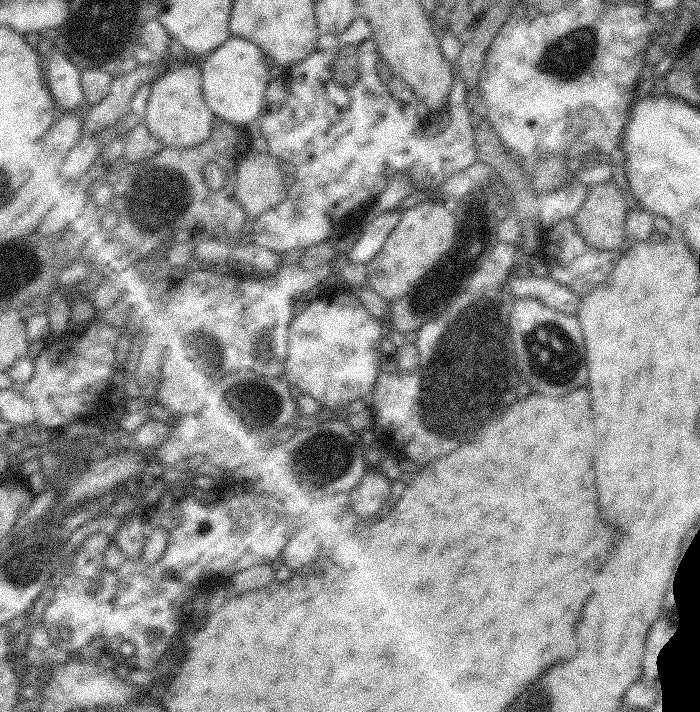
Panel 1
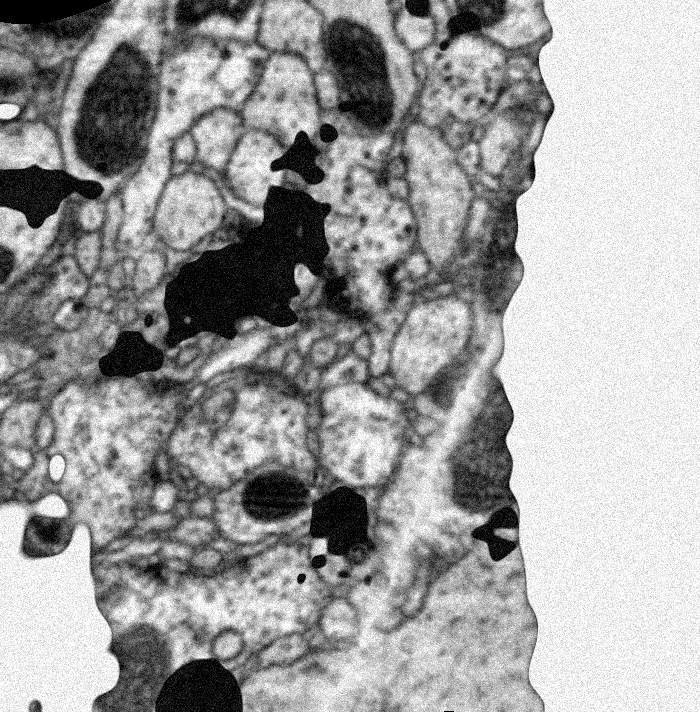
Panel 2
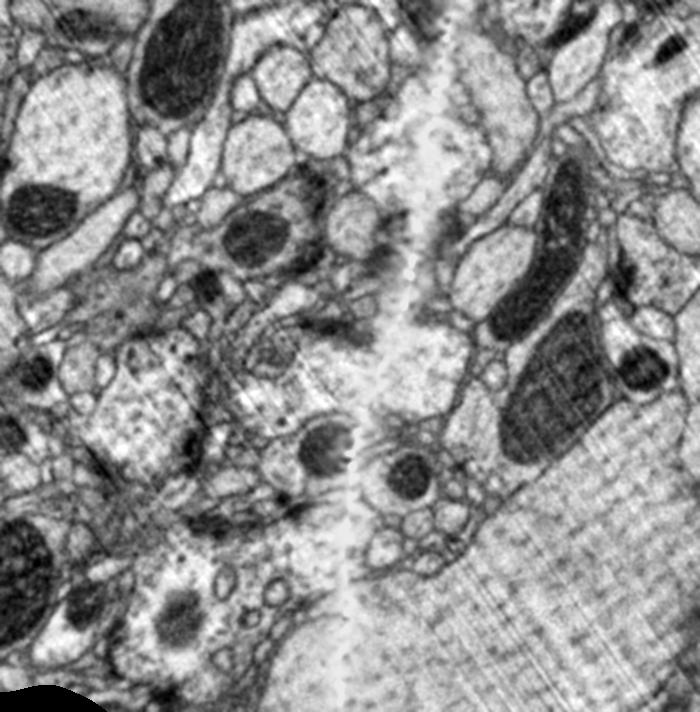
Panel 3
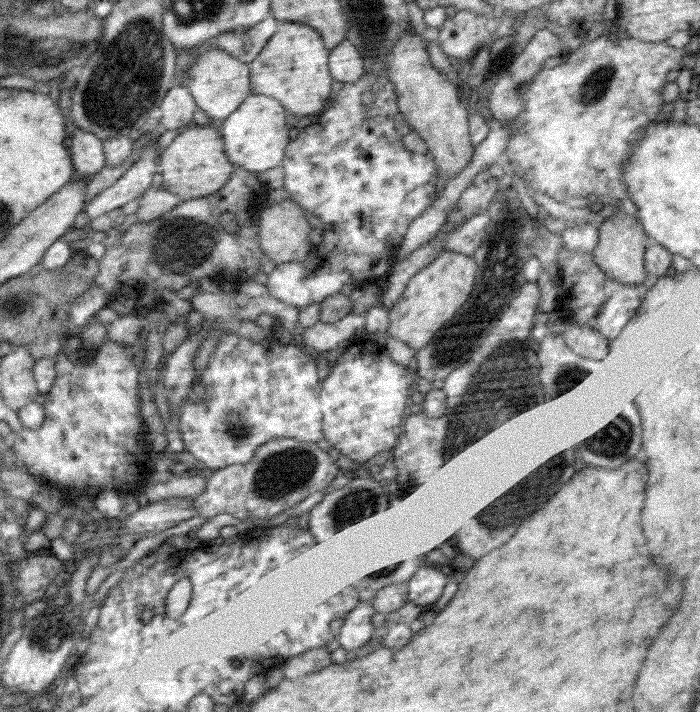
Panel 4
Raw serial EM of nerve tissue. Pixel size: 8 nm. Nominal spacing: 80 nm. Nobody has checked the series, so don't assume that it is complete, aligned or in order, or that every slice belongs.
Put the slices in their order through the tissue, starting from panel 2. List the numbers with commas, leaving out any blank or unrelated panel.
2, 3, 4, 1

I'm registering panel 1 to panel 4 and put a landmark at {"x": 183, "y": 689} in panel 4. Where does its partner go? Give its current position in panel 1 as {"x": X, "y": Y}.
{"x": 138, "y": 614}

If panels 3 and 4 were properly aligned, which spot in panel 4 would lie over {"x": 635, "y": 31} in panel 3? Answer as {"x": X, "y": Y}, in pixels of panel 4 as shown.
{"x": 570, "y": 58}

